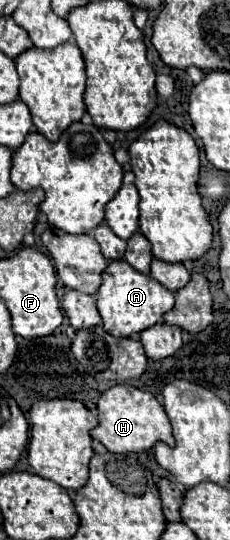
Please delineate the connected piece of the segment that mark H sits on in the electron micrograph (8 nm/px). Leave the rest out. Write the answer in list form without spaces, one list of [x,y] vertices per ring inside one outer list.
[[[116,384],[100,396],[98,426],[90,430],[90,436],[100,440],[106,446],[106,450],[116,452],[116,454],[142,452],[142,450],[148,450],[152,444],[156,444],[158,440],[166,444],[174,444],[170,420],[162,404],[150,392],[144,392],[126,384]]]

